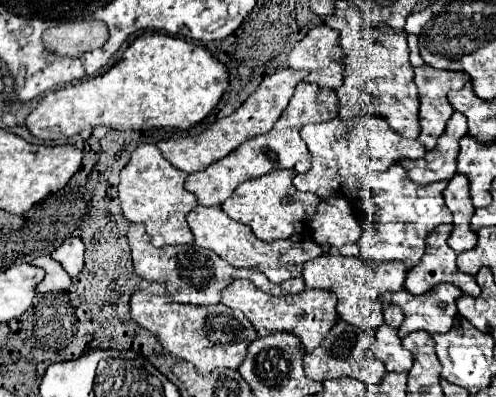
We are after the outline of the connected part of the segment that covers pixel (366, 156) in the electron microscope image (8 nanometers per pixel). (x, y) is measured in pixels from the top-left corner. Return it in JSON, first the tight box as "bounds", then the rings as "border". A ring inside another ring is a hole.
{"bounds":[293,117,427,199],"border":[[[369,117],[369,119],[351,119],[351,121],[341,121],[333,119],[327,123],[317,123],[317,125],[305,125],[301,129],[301,139],[307,143],[307,149],[311,151],[313,157],[313,167],[297,175],[293,179],[293,185],[299,191],[309,191],[315,193],[321,199],[341,195],[349,197],[353,191],[357,191],[363,183],[363,179],[373,173],[373,171],[385,171],[389,165],[397,163],[401,157],[417,159],[427,153],[425,147],[421,147],[419,141],[405,139],[391,131],[387,121],[383,117]],[[349,131],[349,139],[341,139]]]}

